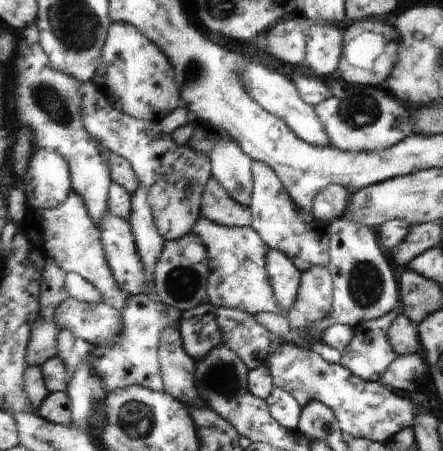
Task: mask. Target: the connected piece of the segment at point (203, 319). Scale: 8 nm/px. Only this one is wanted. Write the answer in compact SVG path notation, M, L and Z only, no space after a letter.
M211 302L186 310L182 314L179 331L185 352L195 361L223 344L222 330L216 319L216 306Z

